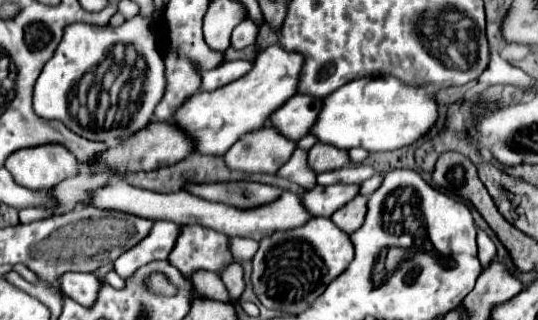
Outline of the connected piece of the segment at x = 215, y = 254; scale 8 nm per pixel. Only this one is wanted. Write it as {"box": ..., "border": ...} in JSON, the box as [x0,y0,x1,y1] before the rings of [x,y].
{"box":[168,226,232,278],"border":[[[182,226],[178,244],[168,260],[188,278],[198,268],[218,272],[222,266],[232,262],[228,252],[228,236],[202,226]]]}

